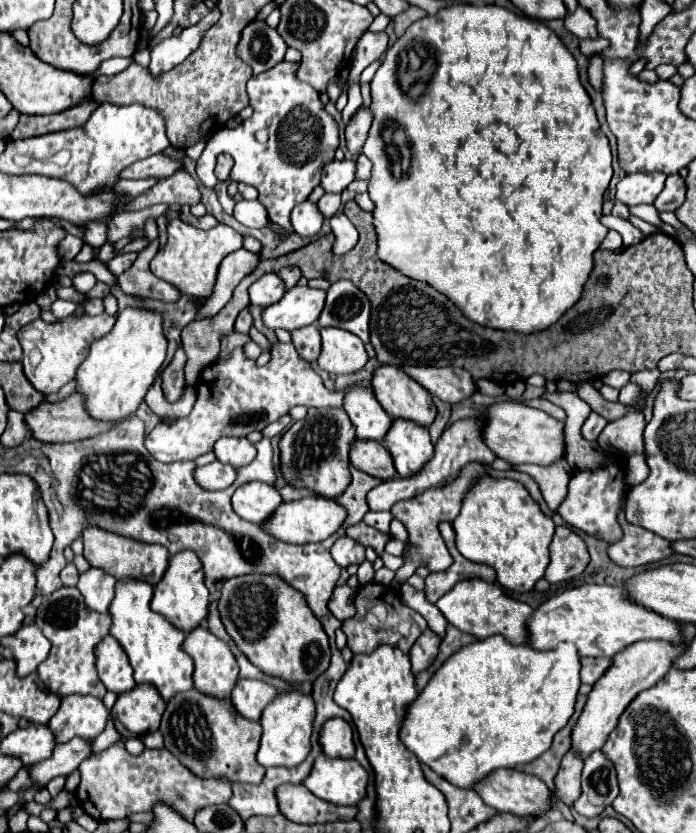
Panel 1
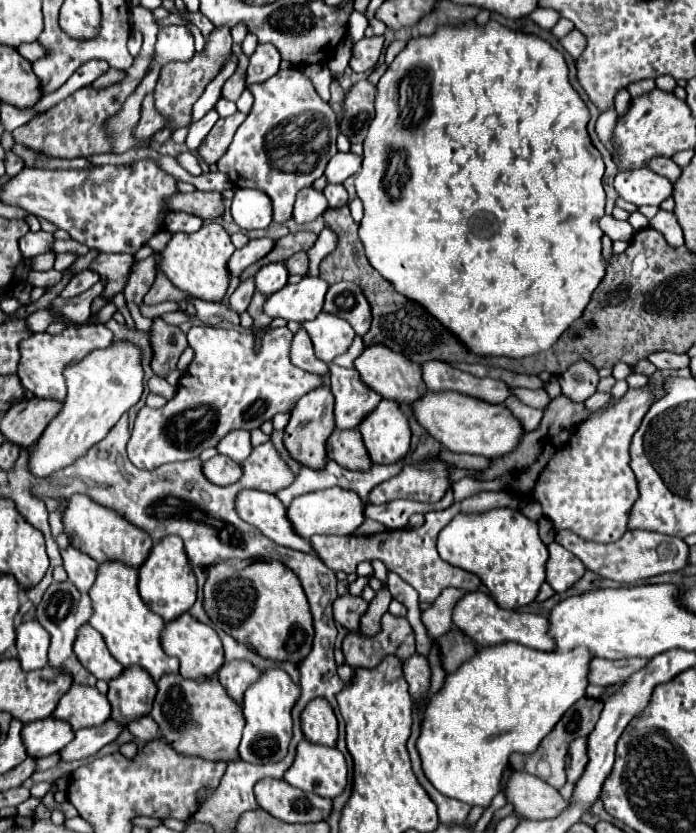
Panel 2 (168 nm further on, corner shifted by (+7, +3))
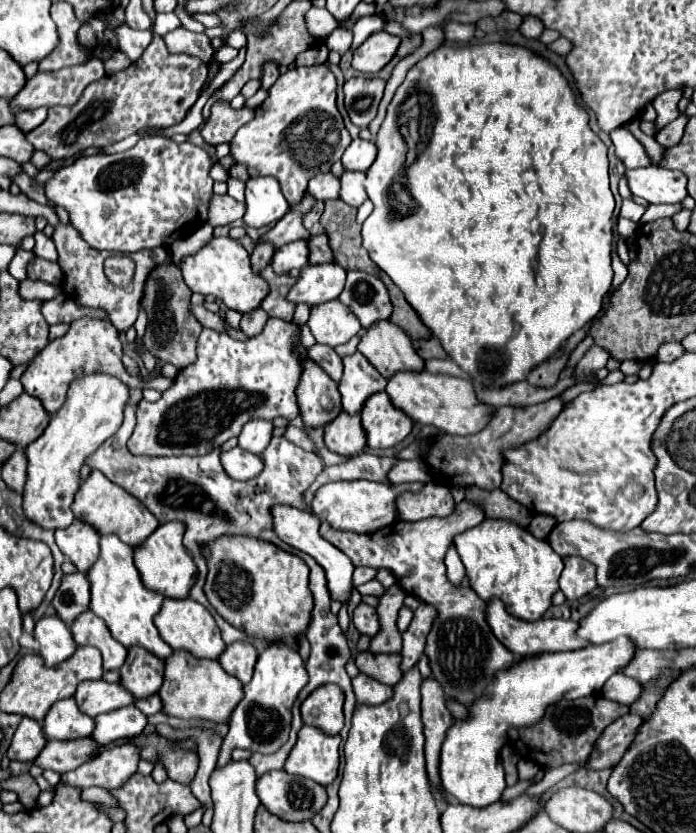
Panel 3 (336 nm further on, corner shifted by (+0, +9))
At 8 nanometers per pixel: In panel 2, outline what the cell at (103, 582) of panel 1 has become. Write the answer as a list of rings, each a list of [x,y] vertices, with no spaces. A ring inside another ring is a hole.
[[[72,545],[62,549],[60,555],[64,559],[64,569],[68,573],[68,579],[78,587],[80,593],[88,593],[98,571],[98,563]]]

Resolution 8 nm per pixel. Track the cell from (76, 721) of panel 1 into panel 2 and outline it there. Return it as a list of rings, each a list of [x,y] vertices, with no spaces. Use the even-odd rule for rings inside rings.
[[[72,685],[68,693],[60,699],[56,711],[52,713],[56,719],[68,721],[72,729],[82,729],[90,725],[100,725],[110,719],[110,701],[96,687]]]

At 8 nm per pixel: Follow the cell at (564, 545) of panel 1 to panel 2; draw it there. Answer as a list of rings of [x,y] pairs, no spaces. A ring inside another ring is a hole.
[[[550,543],[548,551],[550,559],[546,565],[546,581],[556,593],[564,593],[586,573],[586,567],[582,565],[582,561],[578,561],[578,557],[562,549],[562,545],[558,543]]]

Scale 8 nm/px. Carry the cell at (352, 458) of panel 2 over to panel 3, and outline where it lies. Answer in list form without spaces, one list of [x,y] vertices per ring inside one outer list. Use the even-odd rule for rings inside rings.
[[[343,411],[337,419],[325,425],[325,447],[343,457],[355,457],[363,453],[367,443],[359,415],[349,415]]]

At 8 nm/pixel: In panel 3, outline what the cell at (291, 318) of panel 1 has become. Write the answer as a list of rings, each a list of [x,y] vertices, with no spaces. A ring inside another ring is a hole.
[[[337,263],[307,265],[301,269],[299,281],[289,289],[287,301],[293,305],[321,305],[339,297],[345,287],[345,269]]]

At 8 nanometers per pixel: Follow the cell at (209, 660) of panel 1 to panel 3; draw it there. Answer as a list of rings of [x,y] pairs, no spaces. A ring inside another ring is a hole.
[[[165,599],[161,611],[155,615],[157,629],[165,643],[169,643],[171,649],[179,651],[185,649],[197,659],[219,659],[219,655],[225,651],[225,643],[221,639],[221,631],[211,617],[211,613],[193,599]]]

